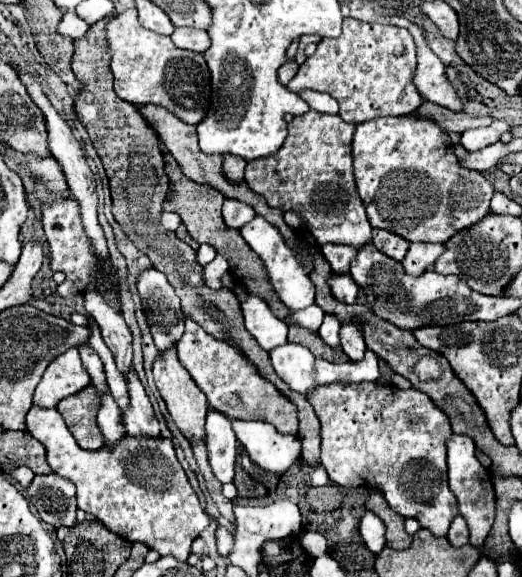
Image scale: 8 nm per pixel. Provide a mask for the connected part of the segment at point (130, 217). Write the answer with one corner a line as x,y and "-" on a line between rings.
106,17
98,23
94,23
88,33
80,39
76,39
74,47
74,61
72,61
72,71
74,75
84,83
82,95
76,97
74,109
82,125
86,127
92,145
96,147
98,157
104,163
108,181
110,181
110,193
112,193
112,213
114,219
122,225
122,231
128,235
128,239
144,253
150,257
152,267
158,269
160,273
166,275
170,285
176,289
176,295
182,299
182,311
192,317
198,325
206,329
206,333
218,337
218,339
228,339
230,343
238,345
242,353
258,367
262,377
270,379
290,401
296,403
298,407
298,417
300,417
300,441
302,441
302,459
310,465
318,463
320,457
320,423
314,415
312,405
308,403
306,395
290,391
282,379
274,373
270,365
270,357
258,341
246,331
244,319
242,319
242,309
236,299
236,295
230,289
210,289
204,285
202,279
202,267
196,263
196,251
180,241
172,231
166,231
160,225
160,215
162,215
162,203
168,195
168,177
164,173
164,161
162,153
158,147
158,137
156,133
146,125
144,117
140,111
122,101
114,89
112,89
112,71
110,71
110,49
106,45
106,35
104,27
112,19

